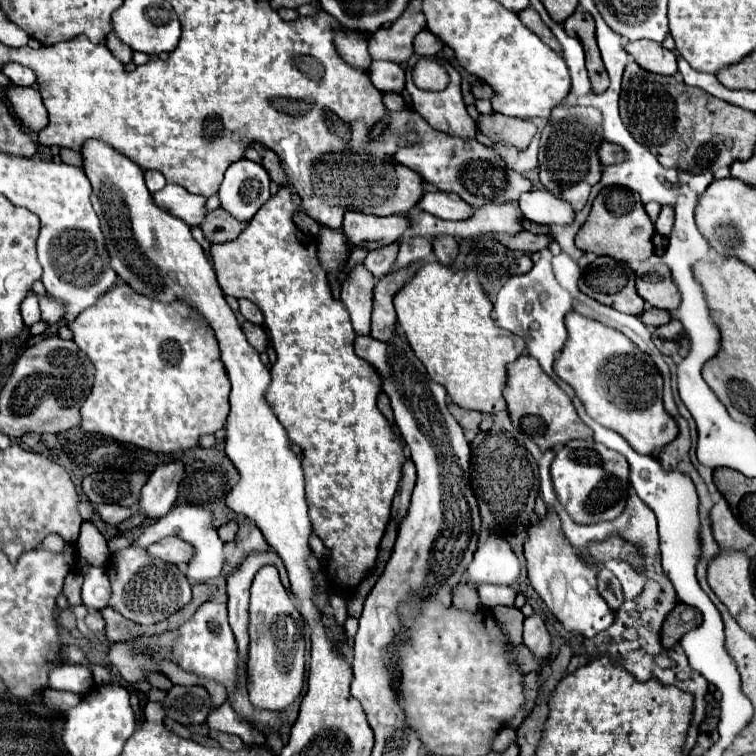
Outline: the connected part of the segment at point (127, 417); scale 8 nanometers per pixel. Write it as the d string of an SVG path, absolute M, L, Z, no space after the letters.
M119 283L97 305L69 321L67 327L77 347L89 355L95 367L91 393L81 407L79 431L99 433L155 453L177 453L197 447L203 435L213 435L225 427L229 415L229 379L221 363L219 345L205 321L185 303L175 301L167 305L153 301L135 293L129 285Z

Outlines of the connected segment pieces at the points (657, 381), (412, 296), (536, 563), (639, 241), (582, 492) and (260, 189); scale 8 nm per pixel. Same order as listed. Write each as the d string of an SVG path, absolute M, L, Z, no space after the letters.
M577 311L565 317L565 327L569 337L555 359L555 373L573 387L591 419L617 431L637 453L659 455L677 437L679 429L663 409L663 379L651 357L639 351L623 333L587 319Z
M439 261L425 263L397 291L393 305L411 349L425 365L429 377L447 389L453 403L487 413L505 409L501 395L505 365L525 351L525 343L491 319L493 303L485 295L475 271L453 271Z
M547 513L539 525L527 529L529 541L525 543L527 573L533 589L543 599L547 609L557 617L557 621L571 633L583 635L587 639L609 629L615 621L615 613L597 593L597 565L579 557L561 533L559 519L553 513Z
M605 187L595 197L591 213L575 237L575 245L581 247L581 251L591 251L595 255L607 255L615 261L631 263L645 261L649 255L653 255L653 235L655 227L647 217L639 195L621 187Z
M569 441L551 463L551 479L561 505L579 525L613 521L625 509L629 495L629 465L623 455L595 441Z
M239 159L227 169L217 195L221 209L237 221L249 223L271 195L269 175L261 165L249 159Z

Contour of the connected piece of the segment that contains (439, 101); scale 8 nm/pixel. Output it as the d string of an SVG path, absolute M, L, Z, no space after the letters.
M413 55L413 57L409 59L407 71L405 71L405 75L407 75L407 91L409 91L411 99L413 99L415 111L419 111L419 113L427 119L427 123L433 125L433 129L439 129L439 131L445 131L445 133L451 133L451 135L457 135L457 137L475 137L475 127L477 127L477 125L475 125L475 121L469 117L469 113L467 113L467 109L465 109L465 103L463 103L463 95L461 95L461 75L459 75L449 63L445 63L447 73L449 73L449 77L451 77L447 89L443 89L443 91L423 91L423 89L417 89L415 83L413 83L413 79L411 79L411 71L413 71L413 67L415 67L415 63L417 63L419 59L421 59L421 55Z

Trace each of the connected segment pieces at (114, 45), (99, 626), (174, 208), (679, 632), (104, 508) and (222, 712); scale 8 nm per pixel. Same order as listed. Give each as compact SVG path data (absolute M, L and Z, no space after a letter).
M111 31L109 35L107 35L107 47L109 47L109 51L121 61L121 63L129 63L131 61L131 55L133 55L133 49L129 47L129 45L125 45L125 43L121 43L121 39Z
M91 609L91 611L87 613L87 617L85 617L85 625L87 625L91 631L95 631L95 633L101 633L101 631L105 629L105 621L103 621L101 613L95 611L95 609Z
M165 185L165 189L153 195L153 201L163 211L179 217L187 225L201 225L205 217L205 197L187 193L181 185Z
M679 603L663 621L663 627L661 627L661 645L665 649L673 649L677 645L677 639L681 639L685 635L685 631L689 629L695 629L699 623L701 623L701 613L697 609L691 609L691 619L685 621L683 619L683 613L687 611L689 607L685 603Z
M97 505L95 511L109 525L119 525L121 521L131 517L131 509L121 507L121 505Z
M223 703L219 709L211 711L207 723L211 729L239 735L245 745L265 745L265 735L255 731L247 721L239 719L229 703Z

